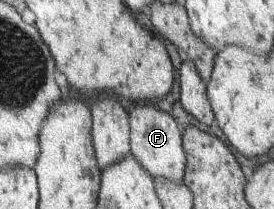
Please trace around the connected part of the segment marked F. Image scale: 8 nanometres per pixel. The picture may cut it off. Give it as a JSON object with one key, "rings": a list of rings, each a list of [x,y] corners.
{"rings":[[[140,102],[130,109],[131,151],[140,163],[156,178],[182,181],[187,173],[187,151],[183,146],[183,133],[172,115],[154,103]]]}

